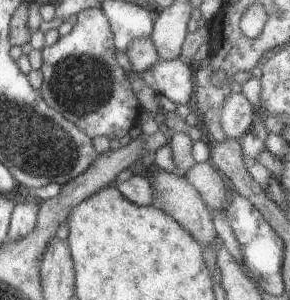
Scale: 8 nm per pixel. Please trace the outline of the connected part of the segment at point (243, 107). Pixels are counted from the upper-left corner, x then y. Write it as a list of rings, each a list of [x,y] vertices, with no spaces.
[[[232,92],[223,106],[221,124],[228,138],[242,138],[257,120],[255,106],[242,93]]]

